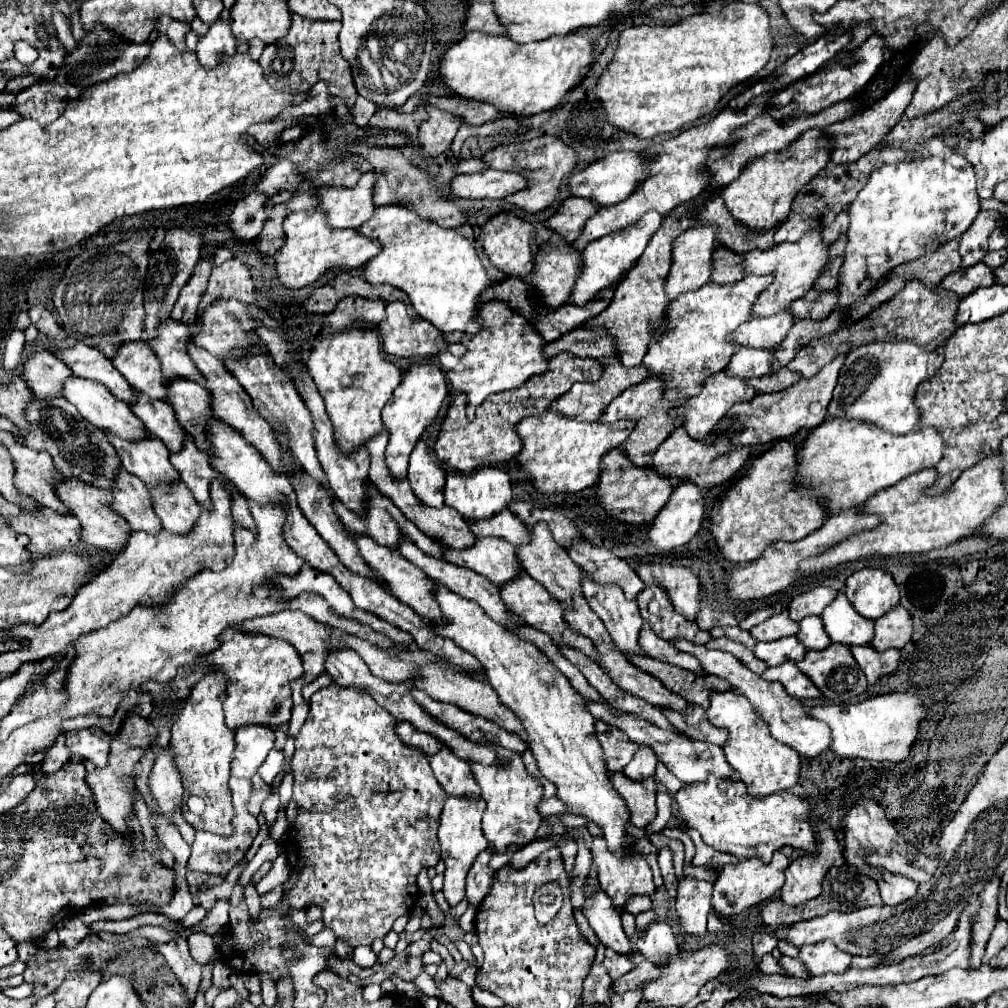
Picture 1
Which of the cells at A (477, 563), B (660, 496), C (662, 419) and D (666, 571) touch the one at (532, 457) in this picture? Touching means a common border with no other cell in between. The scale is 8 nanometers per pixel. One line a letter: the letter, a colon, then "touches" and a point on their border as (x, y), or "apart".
A: apart
B: touches (601, 462)
C: touches (630, 420)
D: apart

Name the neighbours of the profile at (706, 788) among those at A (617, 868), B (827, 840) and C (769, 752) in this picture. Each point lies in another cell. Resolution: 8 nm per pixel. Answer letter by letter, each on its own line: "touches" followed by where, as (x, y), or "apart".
A: apart
B: touches (815, 836)
C: touches (762, 797)

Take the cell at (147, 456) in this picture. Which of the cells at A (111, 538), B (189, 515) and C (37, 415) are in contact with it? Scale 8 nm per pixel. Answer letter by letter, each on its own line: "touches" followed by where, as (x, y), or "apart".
A: apart
B: touches (162, 481)
C: touches (113, 447)

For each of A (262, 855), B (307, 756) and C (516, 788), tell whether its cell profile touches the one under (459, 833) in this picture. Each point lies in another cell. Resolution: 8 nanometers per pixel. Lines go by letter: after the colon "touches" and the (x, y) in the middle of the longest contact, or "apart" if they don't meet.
A: apart
B: touches (438, 825)
C: touches (481, 820)

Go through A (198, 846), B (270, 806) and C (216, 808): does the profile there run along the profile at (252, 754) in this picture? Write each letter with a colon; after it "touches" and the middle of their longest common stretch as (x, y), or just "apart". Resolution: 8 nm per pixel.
A: touches (240, 777)
B: apart
C: touches (233, 753)

